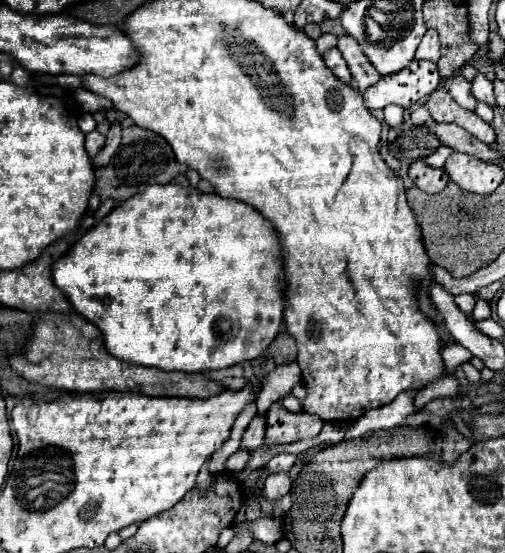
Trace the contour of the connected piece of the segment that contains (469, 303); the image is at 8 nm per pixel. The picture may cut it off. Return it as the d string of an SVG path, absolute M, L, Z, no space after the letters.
M464 293L455 296L455 301L457 305L459 305L461 311L464 313L470 313L473 311L477 300L472 294Z

